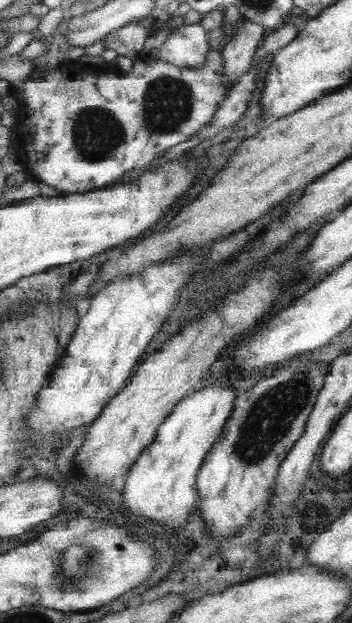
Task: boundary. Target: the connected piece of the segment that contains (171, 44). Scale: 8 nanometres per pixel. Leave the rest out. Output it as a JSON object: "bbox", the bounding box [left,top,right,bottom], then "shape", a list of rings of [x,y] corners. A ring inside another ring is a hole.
{"bbox":[160,22,212,68],"shape":[[[199,22],[183,24],[171,29],[168,41],[160,50],[160,57],[175,66],[194,68],[205,66],[212,49],[210,36]]]}

